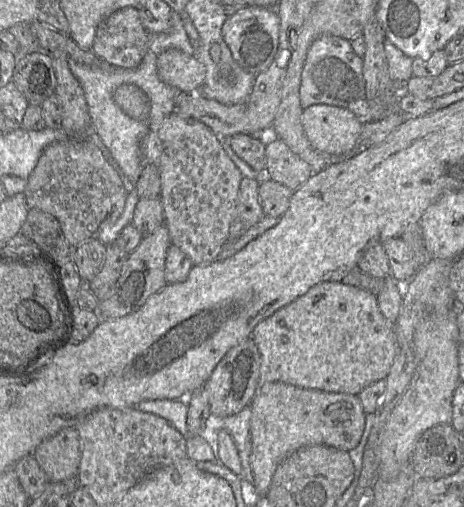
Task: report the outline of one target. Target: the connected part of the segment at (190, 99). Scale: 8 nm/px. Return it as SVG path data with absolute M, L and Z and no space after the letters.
M179 90L174 113L201 121L220 139L229 140L237 133L250 133L247 103L224 105L205 98L200 91Z

